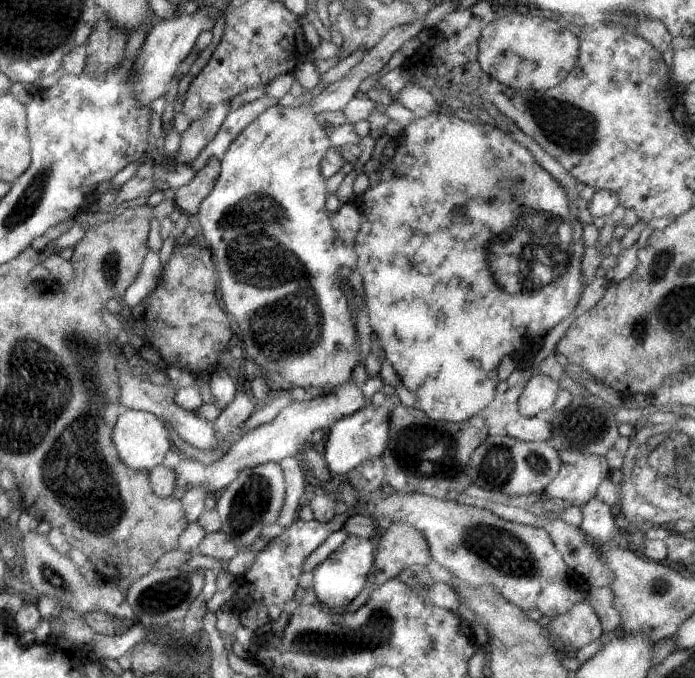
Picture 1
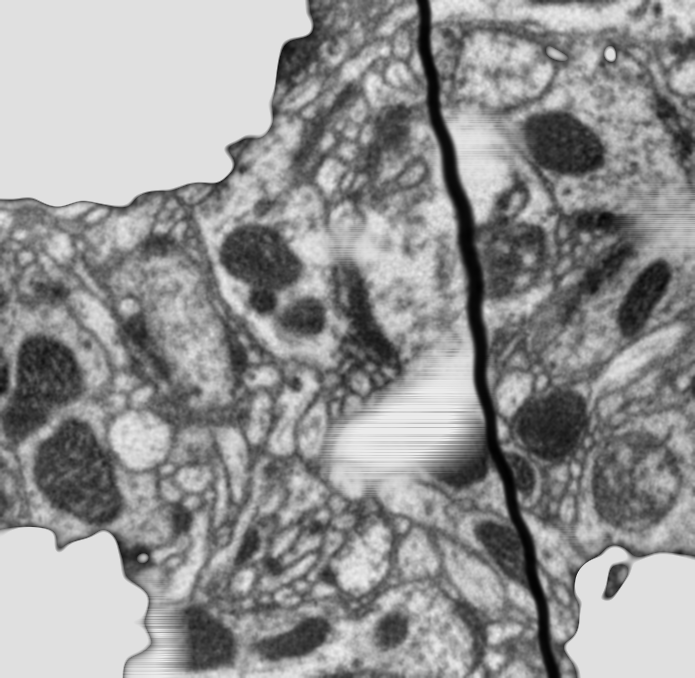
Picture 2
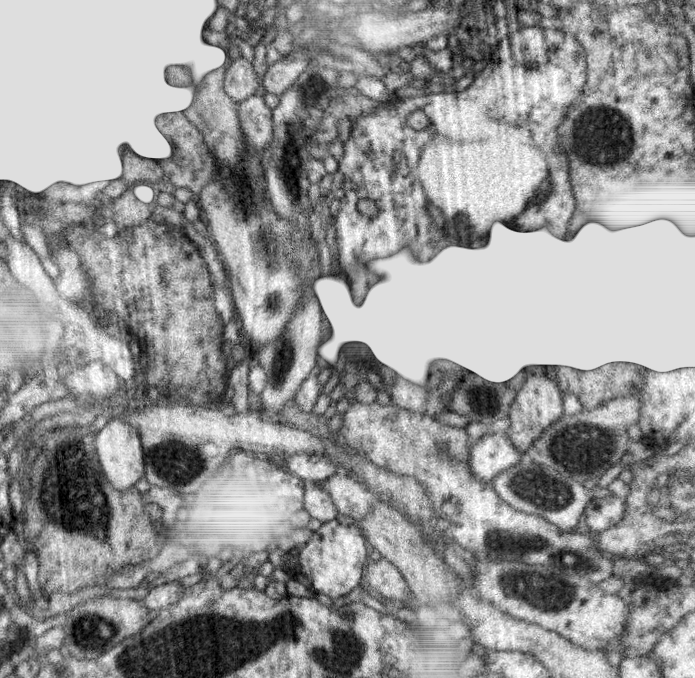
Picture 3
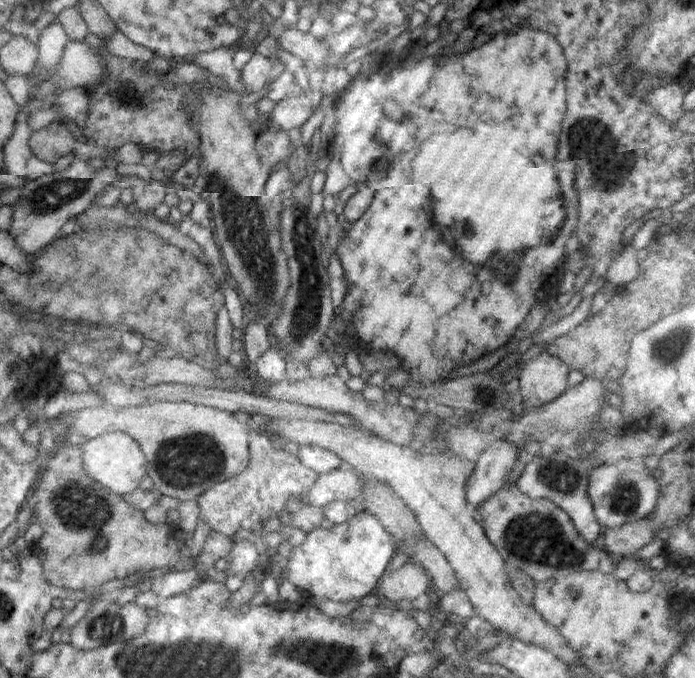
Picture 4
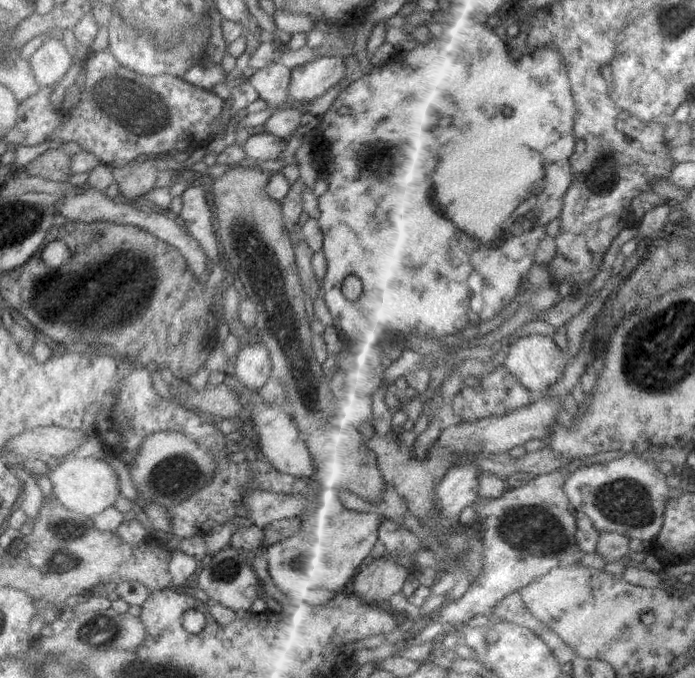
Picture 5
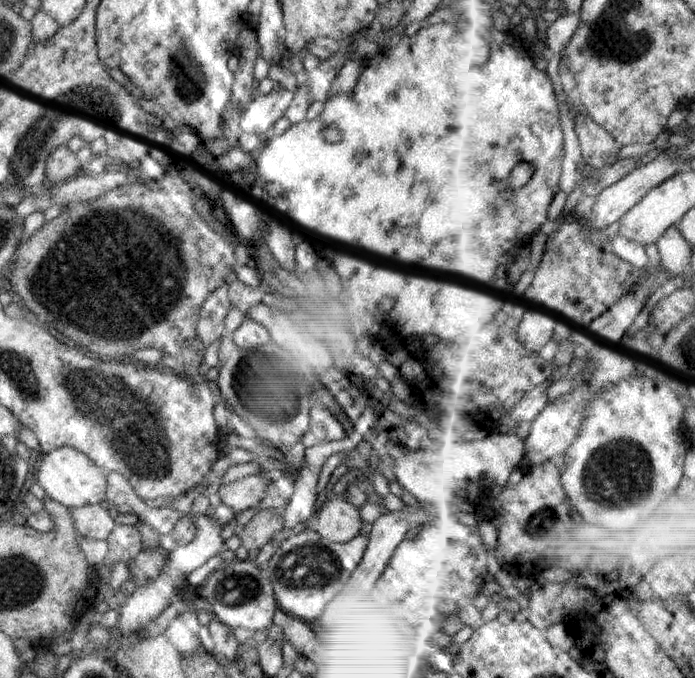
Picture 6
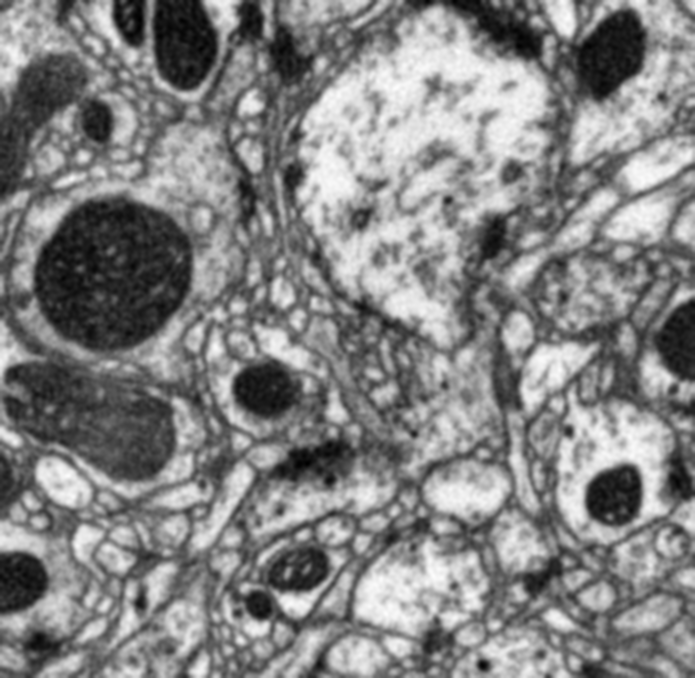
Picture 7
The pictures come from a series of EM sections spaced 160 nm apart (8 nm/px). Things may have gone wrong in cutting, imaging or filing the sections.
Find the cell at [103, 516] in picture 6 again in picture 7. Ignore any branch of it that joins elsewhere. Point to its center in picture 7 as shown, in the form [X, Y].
[88, 536]

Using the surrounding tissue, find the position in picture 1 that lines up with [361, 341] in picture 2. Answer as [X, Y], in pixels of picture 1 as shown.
[349, 344]

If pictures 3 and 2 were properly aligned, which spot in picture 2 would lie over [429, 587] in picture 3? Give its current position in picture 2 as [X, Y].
[462, 574]

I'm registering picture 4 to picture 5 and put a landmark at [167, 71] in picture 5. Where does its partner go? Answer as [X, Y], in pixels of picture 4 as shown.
[154, 51]

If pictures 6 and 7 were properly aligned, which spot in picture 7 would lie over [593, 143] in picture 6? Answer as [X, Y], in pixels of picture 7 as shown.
[606, 136]

